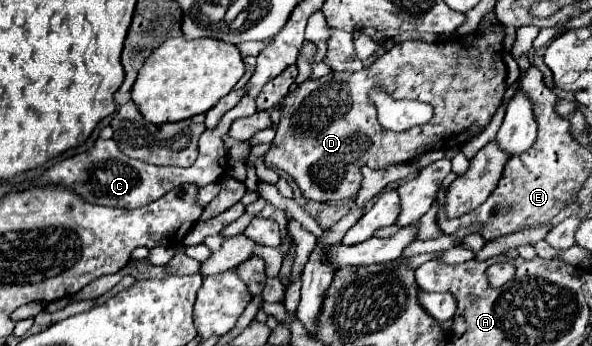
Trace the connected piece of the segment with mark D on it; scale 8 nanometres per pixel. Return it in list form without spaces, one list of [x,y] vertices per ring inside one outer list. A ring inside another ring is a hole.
[[[493,23],[491,27],[473,31],[467,37],[455,37],[441,43],[425,43],[417,39],[403,41],[397,43],[391,51],[385,51],[371,67],[365,67],[357,73],[331,73],[317,81],[305,81],[281,101],[281,121],[277,127],[273,147],[265,153],[265,163],[289,173],[301,189],[303,197],[311,201],[353,201],[361,189],[363,165],[371,169],[383,169],[387,165],[407,163],[411,157],[415,159],[425,151],[447,151],[451,147],[465,145],[471,137],[475,137],[487,127],[493,113],[501,105],[507,77],[507,65],[501,55],[503,37],[505,27]],[[375,87],[381,87],[393,99],[417,99],[429,103],[433,107],[431,121],[401,133],[383,129],[377,121],[375,105],[369,99],[369,91]]]

